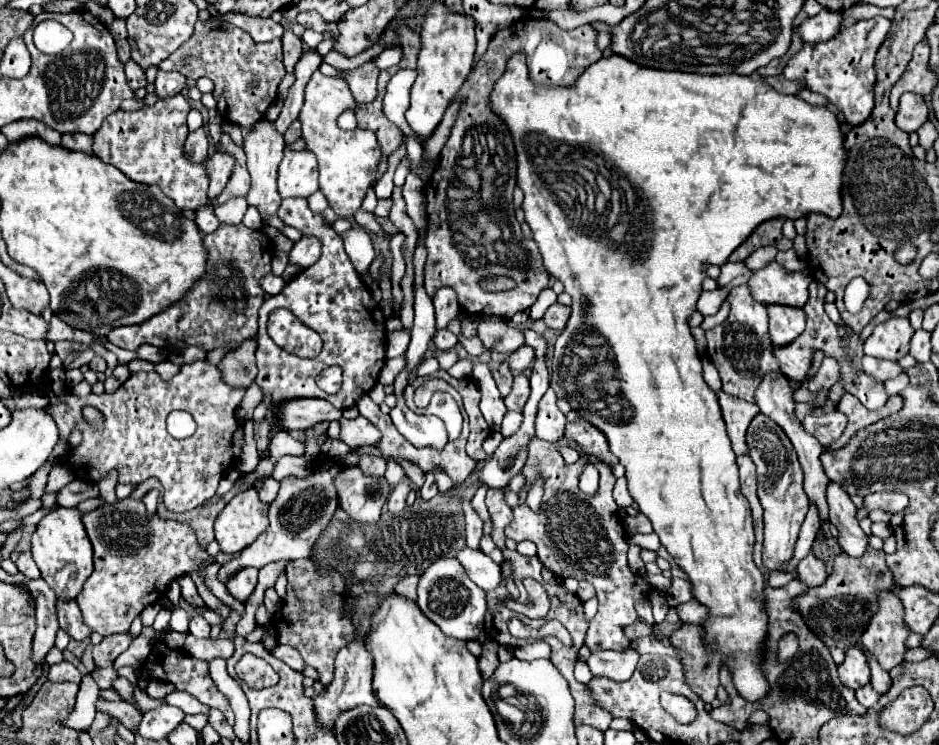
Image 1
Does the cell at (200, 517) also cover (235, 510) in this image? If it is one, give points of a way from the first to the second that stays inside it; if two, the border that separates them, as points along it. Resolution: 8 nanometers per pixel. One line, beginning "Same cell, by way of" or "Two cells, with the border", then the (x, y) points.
Two cells, with the border (215, 539), (214, 521), (217, 519), (217, 516), (223, 511), (223, 508), (225, 508), (225, 506), (240, 491), (246, 490), (248, 487)

